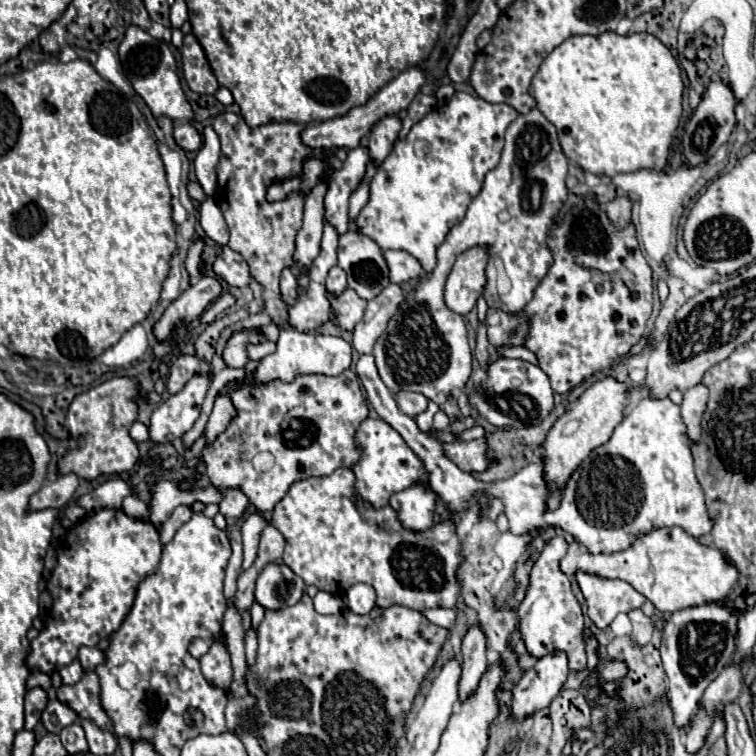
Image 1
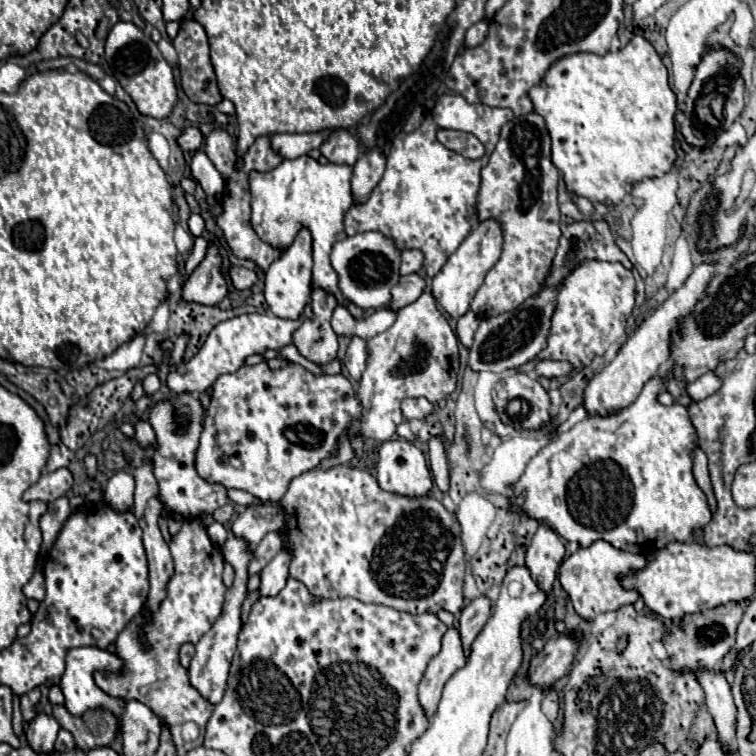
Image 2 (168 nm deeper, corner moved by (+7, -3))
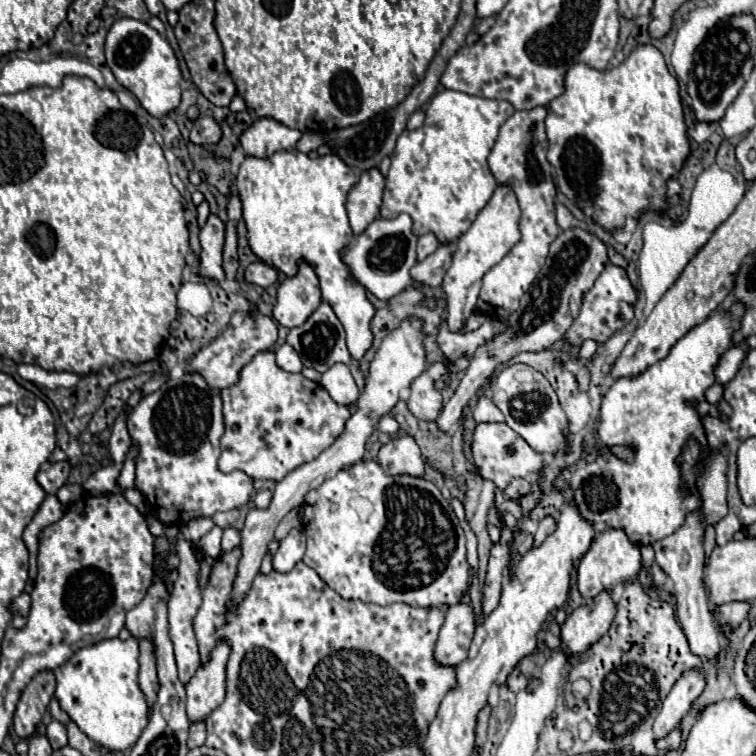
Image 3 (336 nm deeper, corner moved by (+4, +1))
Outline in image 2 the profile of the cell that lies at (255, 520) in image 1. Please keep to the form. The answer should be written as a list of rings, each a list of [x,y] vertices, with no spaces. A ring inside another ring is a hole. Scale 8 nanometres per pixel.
[[[253,504],[243,514],[237,516],[237,520],[231,524],[231,530],[237,538],[243,538],[249,546],[249,552],[253,552],[267,532],[271,530],[281,532],[283,526],[285,518],[277,506]]]

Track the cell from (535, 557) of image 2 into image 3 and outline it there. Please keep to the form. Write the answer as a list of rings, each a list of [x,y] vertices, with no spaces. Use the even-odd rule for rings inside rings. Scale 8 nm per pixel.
[[[546,516],[540,520],[540,526],[538,526],[538,532],[534,534],[534,546],[540,546],[544,542],[544,538],[548,534],[552,534],[556,530],[556,520],[552,516]]]

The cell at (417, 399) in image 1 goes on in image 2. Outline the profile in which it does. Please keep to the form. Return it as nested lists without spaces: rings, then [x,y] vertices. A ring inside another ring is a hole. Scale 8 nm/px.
[[[405,398],[401,402],[401,410],[407,420],[427,418],[433,412],[433,404],[427,398]]]

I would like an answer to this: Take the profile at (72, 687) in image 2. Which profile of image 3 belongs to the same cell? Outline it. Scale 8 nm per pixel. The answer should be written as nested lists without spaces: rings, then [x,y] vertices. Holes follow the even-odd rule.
[[[134,636],[128,640],[110,638],[76,650],[68,662],[54,670],[54,698],[60,708],[92,742],[110,752],[132,748],[150,720],[148,702],[138,686],[138,656],[138,640]]]

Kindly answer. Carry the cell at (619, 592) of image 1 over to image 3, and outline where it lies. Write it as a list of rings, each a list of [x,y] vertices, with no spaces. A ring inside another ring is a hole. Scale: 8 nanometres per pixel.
[[[608,528],[600,532],[600,536],[596,536],[594,544],[590,546],[590,550],[582,556],[578,564],[578,590],[584,598],[588,596],[594,598],[598,592],[612,590],[616,584],[638,576],[640,568],[642,568],[642,558],[640,558],[638,546],[632,544],[622,530]]]

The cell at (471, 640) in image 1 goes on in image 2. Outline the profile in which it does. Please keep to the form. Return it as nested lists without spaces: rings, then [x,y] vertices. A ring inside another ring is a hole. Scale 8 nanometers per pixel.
[[[477,596],[469,606],[463,608],[459,618],[459,634],[461,634],[461,642],[467,656],[473,640],[479,636],[481,628],[487,624],[491,612],[493,612],[491,602],[485,596]]]

